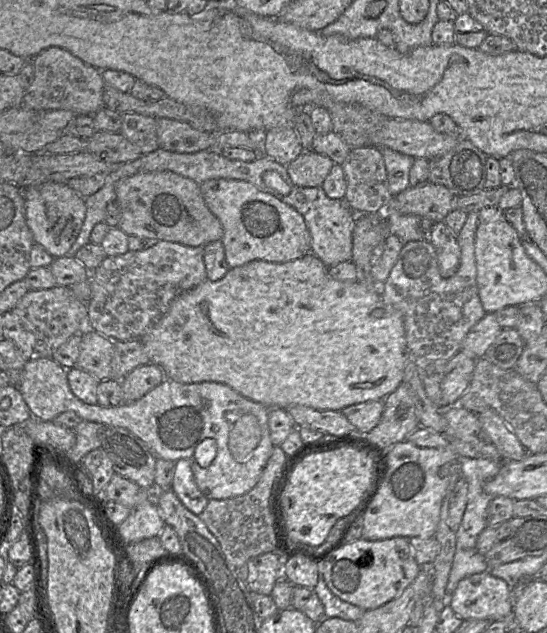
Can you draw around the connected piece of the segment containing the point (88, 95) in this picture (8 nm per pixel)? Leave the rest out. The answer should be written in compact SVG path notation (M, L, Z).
M49 47L32 59L35 77L25 91L23 106L37 113L51 110L68 110L75 115L94 115L105 107L103 94L105 81L100 70L86 64L69 51Z

